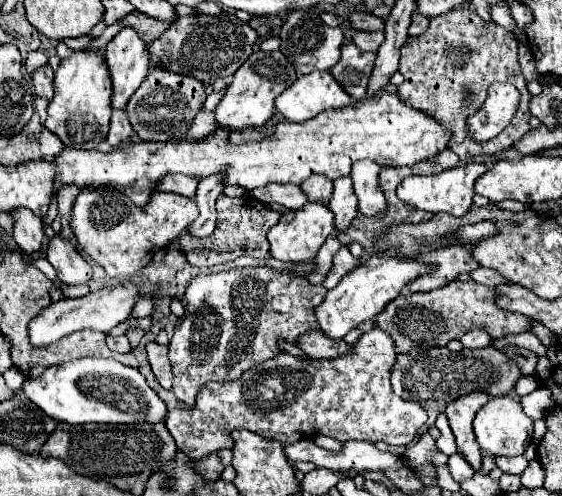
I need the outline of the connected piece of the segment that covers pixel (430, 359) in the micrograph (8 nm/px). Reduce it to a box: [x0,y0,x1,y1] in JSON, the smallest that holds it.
[391,345,521,419]

